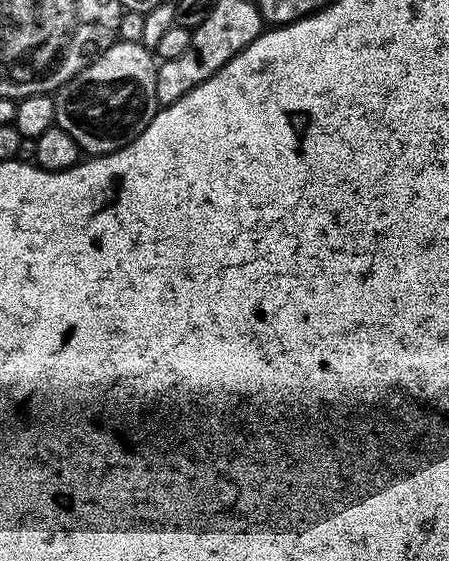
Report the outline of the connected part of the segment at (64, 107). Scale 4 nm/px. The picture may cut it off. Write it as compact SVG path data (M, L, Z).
M116 41L106 48L83 72L76 74L67 84L63 84L52 95L55 104L55 125L63 128L75 139L75 144L86 155L100 156L110 154L127 144L131 144L151 124L157 115L159 103L155 96L155 76L158 63L155 61L154 51L148 50L140 42Z

